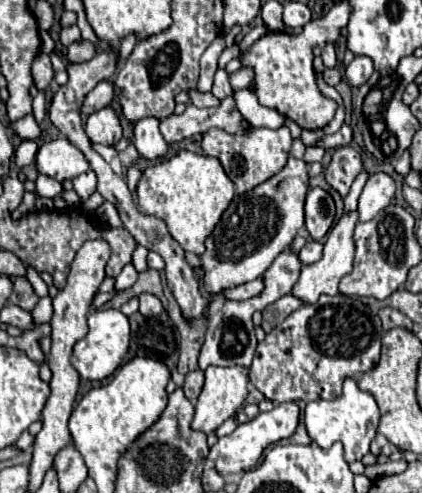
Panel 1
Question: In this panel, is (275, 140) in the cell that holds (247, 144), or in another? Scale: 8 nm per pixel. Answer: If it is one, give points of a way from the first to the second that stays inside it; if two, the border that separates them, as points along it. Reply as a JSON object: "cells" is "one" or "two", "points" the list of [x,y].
{"cells":"one","points":[[265,140]]}

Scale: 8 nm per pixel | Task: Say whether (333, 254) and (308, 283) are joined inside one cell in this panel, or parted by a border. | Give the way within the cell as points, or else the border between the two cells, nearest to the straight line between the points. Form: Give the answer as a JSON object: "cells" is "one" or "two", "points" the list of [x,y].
{"cells":"one","points":[[319,270]]}

